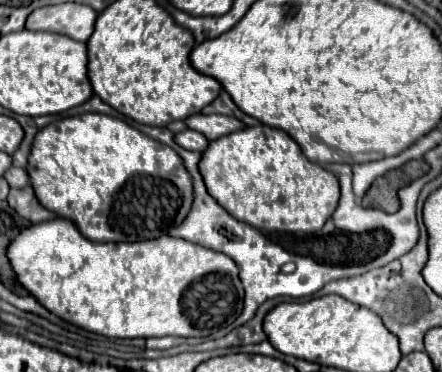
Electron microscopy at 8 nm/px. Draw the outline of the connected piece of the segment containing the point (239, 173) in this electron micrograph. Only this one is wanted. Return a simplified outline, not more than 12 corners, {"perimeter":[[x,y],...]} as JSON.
{"perimeter":[[264,124],[210,142],[216,202],[264,232],[316,232],[338,178]]}

